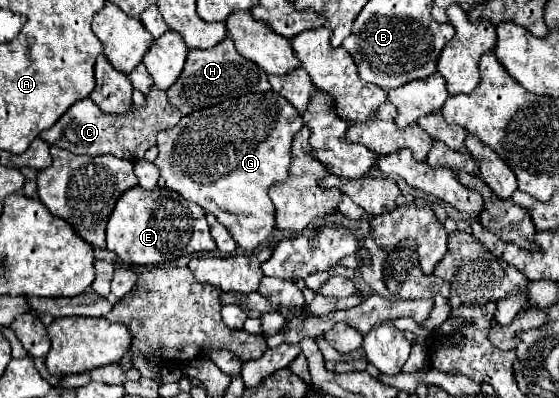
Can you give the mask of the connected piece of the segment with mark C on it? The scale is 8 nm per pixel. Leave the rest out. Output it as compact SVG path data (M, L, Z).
M153 85L151 91L145 95L145 105L131 105L131 111L127 115L107 115L99 111L99 107L91 99L81 99L71 109L67 109L53 127L45 129L39 137L45 143L57 145L75 155L109 153L119 159L137 161L137 159L143 159L145 151L155 145L157 133L177 125L179 119L181 115L179 111L175 111L175 107L171 107L167 93Z

